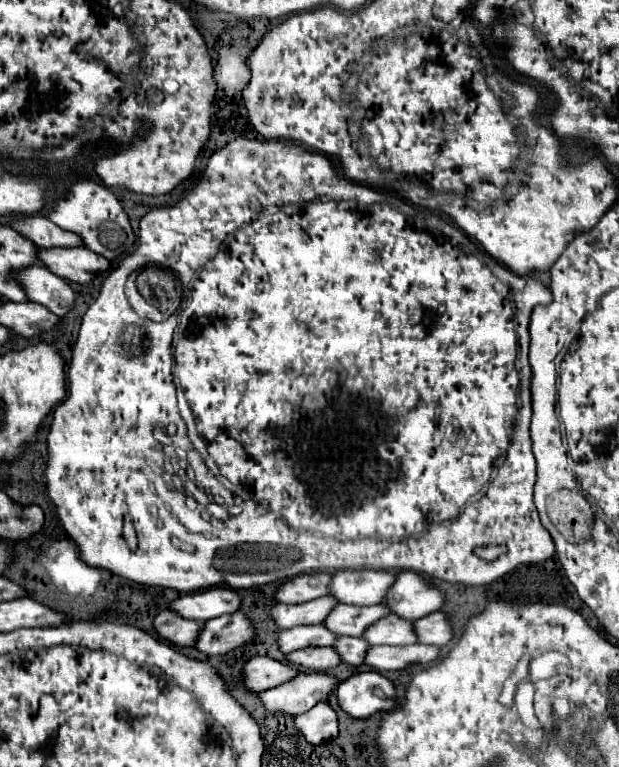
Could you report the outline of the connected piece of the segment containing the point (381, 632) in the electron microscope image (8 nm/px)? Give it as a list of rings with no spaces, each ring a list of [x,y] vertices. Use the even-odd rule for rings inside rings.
[[[390,613],[388,617],[376,621],[368,631],[362,635],[370,645],[406,645],[404,641],[414,641],[414,631],[410,631],[408,619]]]

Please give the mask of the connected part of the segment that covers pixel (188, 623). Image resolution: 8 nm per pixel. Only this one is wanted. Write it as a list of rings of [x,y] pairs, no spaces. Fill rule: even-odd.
[[[164,609],[156,615],[154,627],[162,639],[168,639],[180,647],[192,647],[198,641],[198,629],[202,629],[202,623],[194,619],[182,619],[182,615],[176,611]]]

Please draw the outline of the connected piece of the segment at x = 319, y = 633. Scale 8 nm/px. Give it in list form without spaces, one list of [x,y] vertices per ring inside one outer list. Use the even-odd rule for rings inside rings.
[[[322,623],[310,625],[310,627],[292,627],[292,629],[278,633],[278,645],[284,653],[292,653],[292,651],[306,649],[306,647],[334,645],[334,639],[338,639],[338,635],[326,631]]]

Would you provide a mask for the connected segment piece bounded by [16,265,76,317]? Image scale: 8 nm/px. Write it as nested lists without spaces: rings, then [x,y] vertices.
[[[36,265],[16,273],[16,279],[26,289],[30,301],[48,307],[58,317],[64,317],[76,301],[76,293],[62,277],[54,275],[48,267]]]

